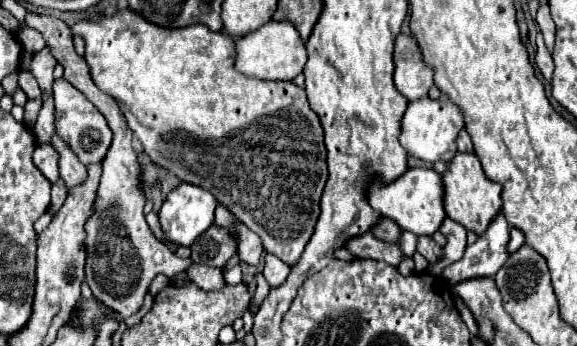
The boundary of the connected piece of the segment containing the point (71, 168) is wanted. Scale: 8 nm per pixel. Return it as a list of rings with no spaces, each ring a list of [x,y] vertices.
[[[54,132],[50,138],[50,146],[58,152],[58,166],[60,166],[60,178],[66,182],[68,188],[82,184],[86,180],[86,166],[80,164],[80,160],[70,152],[70,146]]]

